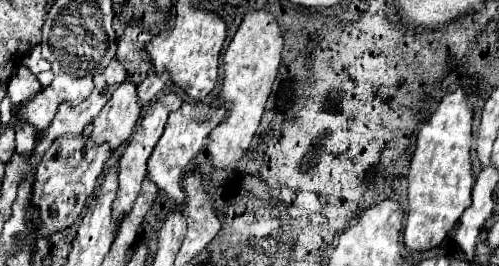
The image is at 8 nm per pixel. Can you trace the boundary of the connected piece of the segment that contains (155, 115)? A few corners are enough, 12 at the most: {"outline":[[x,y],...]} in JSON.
{"outline":[[180,94],[160,96],[144,110],[120,154],[114,216],[132,210],[148,156]]}

